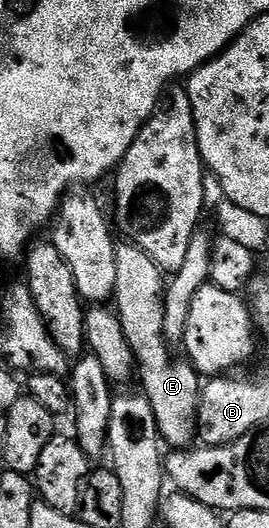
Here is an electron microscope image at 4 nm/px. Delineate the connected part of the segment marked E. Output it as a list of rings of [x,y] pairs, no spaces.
[[[129,243],[115,244],[116,291],[112,298],[113,308],[124,327],[124,339],[132,347],[136,362],[136,375],[141,381],[141,392],[145,393],[152,411],[156,415],[158,430],[163,442],[174,449],[186,451],[195,444],[198,431],[198,399],[202,396],[203,382],[200,374],[189,360],[174,361],[175,354],[166,344],[164,333],[164,303],[166,302],[167,278],[162,268],[140,247]]]

